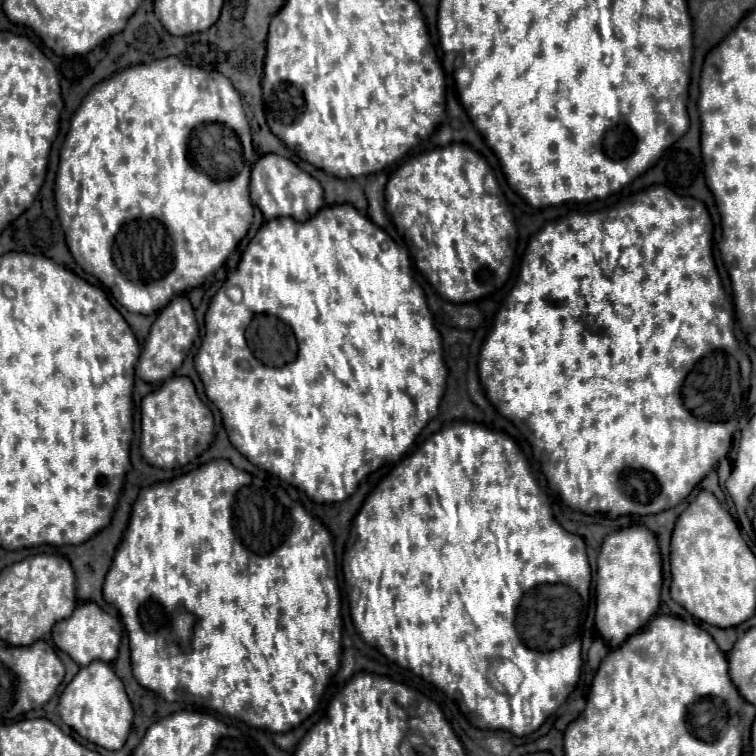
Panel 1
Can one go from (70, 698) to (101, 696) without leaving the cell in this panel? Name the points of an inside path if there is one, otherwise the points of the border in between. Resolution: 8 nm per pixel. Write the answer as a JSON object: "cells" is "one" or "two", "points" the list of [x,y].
{"cells":"one","points":[[69,699],[77,700]]}

